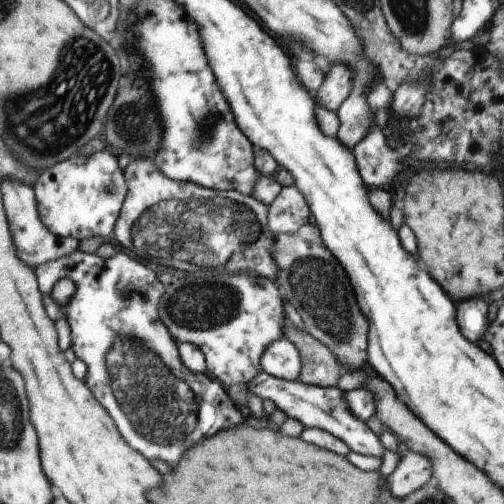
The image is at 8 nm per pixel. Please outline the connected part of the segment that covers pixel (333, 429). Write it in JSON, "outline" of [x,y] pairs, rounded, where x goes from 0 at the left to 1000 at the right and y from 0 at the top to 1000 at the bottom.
{"outline":[[[522,736],[494,756],[488,768],[498,782],[506,782],[518,792],[534,790],[569,827],[591,833],[603,849],[621,847],[651,857],[657,865],[679,873],[692,893],[700,893],[712,903],[754,909],[760,901],[764,889],[750,873],[750,865],[718,833],[692,817],[692,810],[681,794],[681,774],[669,768],[601,762],[595,754],[571,756]]]}

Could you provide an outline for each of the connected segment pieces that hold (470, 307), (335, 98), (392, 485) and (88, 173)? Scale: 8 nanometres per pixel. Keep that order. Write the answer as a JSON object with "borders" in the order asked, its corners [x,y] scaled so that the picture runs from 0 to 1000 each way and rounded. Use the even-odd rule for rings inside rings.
{"borders":[[[[938,591],[907,603],[907,639],[915,639],[915,663],[923,663],[931,679],[954,675],[972,641],[966,635],[966,603],[958,593]]],[[[685,127],[657,129],[645,145],[645,159],[637,179],[629,179],[625,194],[633,210],[645,210],[649,218],[669,218],[677,206],[698,185],[696,143]]],[[[808,895],[794,907],[788,925],[766,944],[772,972],[780,972],[780,988],[800,988],[835,960],[843,960],[855,944],[855,917],[847,905]]],[[[212,298],[177,306],[177,310],[159,302],[153,304],[153,310],[131,313],[77,339],[62,369],[69,379],[71,401],[77,405],[77,423],[73,425],[77,437],[85,437],[87,446],[117,472],[137,470],[155,478],[165,472],[185,472],[185,468],[218,474],[252,377],[244,339],[234,331],[232,312]]]]}

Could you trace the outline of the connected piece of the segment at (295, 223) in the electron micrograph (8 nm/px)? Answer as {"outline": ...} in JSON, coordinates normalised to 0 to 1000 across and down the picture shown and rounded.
{"outline":[[[583,367],[558,371],[554,385],[534,405],[530,444],[542,464],[585,464],[605,440],[621,440],[601,385]]]}

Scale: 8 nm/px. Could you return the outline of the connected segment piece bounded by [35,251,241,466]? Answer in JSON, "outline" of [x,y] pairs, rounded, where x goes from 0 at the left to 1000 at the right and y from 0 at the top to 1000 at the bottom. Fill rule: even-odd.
{"outline":[[[145,498],[127,510],[89,520],[89,528],[73,528],[69,536],[81,583],[89,583],[89,615],[97,615],[97,631],[105,631],[105,639],[113,631],[133,635],[149,706],[161,710],[173,726],[169,758],[177,758],[177,774],[185,774],[185,782],[200,790],[200,806],[216,813],[214,821],[222,827],[222,835],[232,837],[232,853],[248,861],[248,877],[256,877],[256,885],[264,885],[268,893],[280,893],[288,909],[296,913],[315,909],[323,917],[335,917],[335,925],[347,925],[363,893],[395,877],[407,861],[419,865],[435,849],[478,837],[474,813],[454,794],[454,786],[446,782],[446,774],[435,766],[431,754],[423,754],[419,762],[419,750],[403,746],[403,740],[383,742],[365,726],[349,677],[315,627],[315,599],[325,579],[300,532],[288,532],[284,524],[276,524],[276,516],[268,520],[264,512],[236,498],[212,514],[198,512],[190,502]],[[121,552],[141,556],[149,567],[149,579],[129,607],[109,603],[105,591],[97,587],[105,563]]]}

